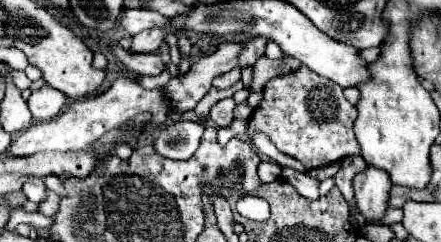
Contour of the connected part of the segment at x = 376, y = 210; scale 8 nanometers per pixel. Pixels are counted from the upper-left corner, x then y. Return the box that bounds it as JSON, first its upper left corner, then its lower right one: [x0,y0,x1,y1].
[352,165,392,223]

